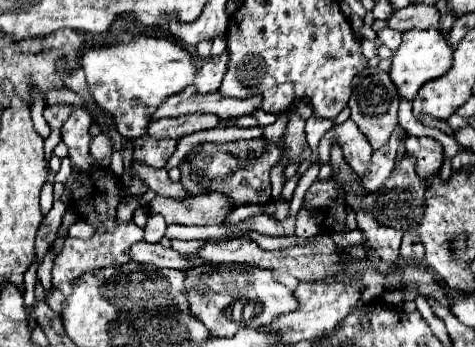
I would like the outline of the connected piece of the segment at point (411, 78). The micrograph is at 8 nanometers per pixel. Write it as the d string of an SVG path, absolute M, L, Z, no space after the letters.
M435 28L427 30L407 30L403 32L403 42L399 50L393 54L391 62L391 80L399 90L399 96L413 100L417 90L435 78L441 78L449 68L453 66L453 48L449 48L449 42L445 36L441 36Z

